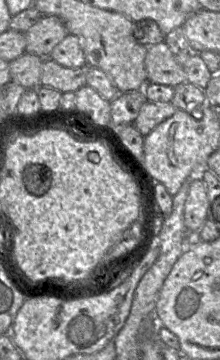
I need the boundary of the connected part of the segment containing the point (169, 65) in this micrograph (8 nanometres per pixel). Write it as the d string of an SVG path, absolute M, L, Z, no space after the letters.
M165 42L147 47L145 69L147 72L148 83L175 87L179 84L187 82L183 66L177 62L175 55L171 52Z

